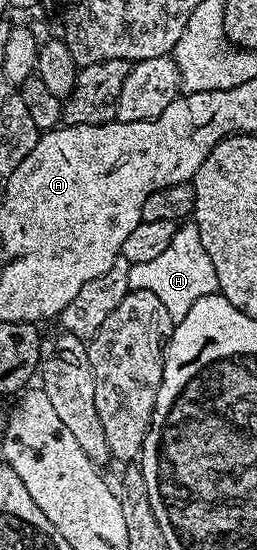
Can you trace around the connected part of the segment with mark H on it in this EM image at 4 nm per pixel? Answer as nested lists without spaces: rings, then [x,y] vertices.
[[[192,222],[177,224],[175,234],[167,246],[151,262],[139,262],[129,266],[129,287],[139,290],[151,290],[163,306],[167,306],[167,314],[171,314],[174,322],[181,320],[199,302],[199,298],[212,296],[218,291],[215,278],[215,266],[211,266],[211,258],[207,250],[203,250],[203,238],[199,238],[199,230]]]

